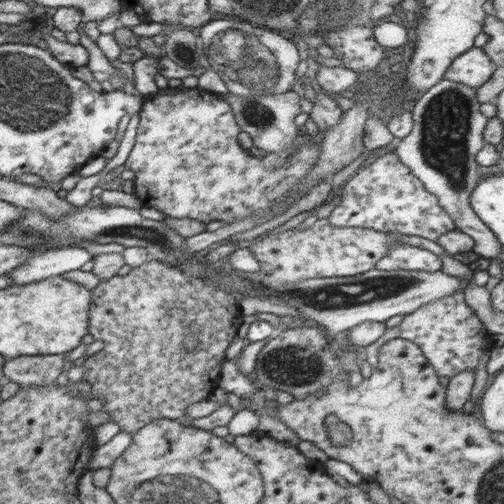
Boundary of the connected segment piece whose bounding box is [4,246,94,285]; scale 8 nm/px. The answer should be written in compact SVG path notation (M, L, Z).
M65 247L32 255L20 263L20 266L4 274L12 278L12 284L32 284L46 278L55 277L64 272L80 270L94 256L82 247Z

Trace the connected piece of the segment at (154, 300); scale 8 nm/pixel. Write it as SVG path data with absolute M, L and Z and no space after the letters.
M158 260L146 261L132 267L124 276L116 274L102 281L92 291L92 302L88 308L89 333L95 340L106 340L110 346L110 362L102 362L101 349L84 363L86 374L82 382L91 385L87 400L102 400L101 411L109 414L110 420L118 424L122 432L130 434L138 432L156 418L180 420L185 416L187 406L210 398L219 387L224 352L243 322L237 304L230 291Z

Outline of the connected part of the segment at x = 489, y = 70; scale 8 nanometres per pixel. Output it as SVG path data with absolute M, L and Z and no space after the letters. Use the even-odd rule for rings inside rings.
M472 47L450 64L444 72L444 79L476 89L488 82L496 69L482 47Z

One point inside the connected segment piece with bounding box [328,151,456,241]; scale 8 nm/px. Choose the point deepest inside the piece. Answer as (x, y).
(386, 197)

